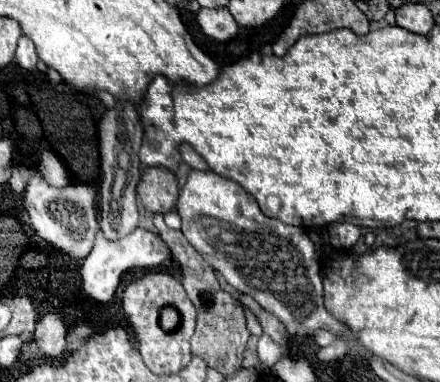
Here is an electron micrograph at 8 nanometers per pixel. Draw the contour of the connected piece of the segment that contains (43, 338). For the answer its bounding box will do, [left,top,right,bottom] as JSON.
[34,312,66,356]

